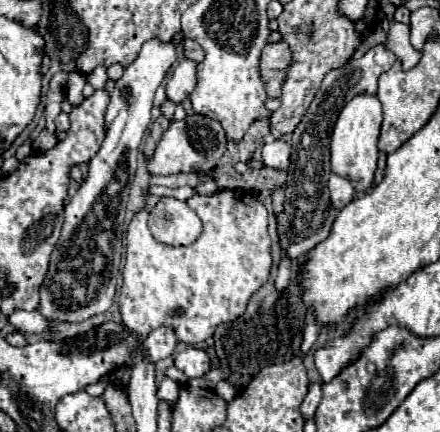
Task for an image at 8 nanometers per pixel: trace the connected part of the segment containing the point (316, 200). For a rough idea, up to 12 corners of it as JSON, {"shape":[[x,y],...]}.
{"shape":[[384,45],[330,71],[292,135],[278,217],[292,261],[330,235],[330,135],[340,109],[376,93]]}

